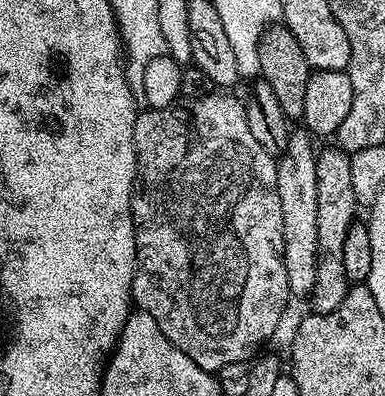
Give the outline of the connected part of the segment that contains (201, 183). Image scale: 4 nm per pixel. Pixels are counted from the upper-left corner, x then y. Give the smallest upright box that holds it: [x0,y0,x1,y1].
[133,91,291,373]

